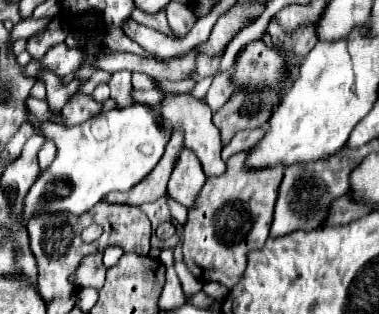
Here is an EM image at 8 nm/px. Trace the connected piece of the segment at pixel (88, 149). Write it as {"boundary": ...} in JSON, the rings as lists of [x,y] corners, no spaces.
{"boundary":[[[26,104],[24,108],[29,122],[47,137],[55,139],[57,157],[49,167],[41,169],[37,181],[23,199],[23,227],[35,215],[57,211],[83,215],[107,193],[129,191],[133,185],[137,185],[145,175],[155,169],[155,165],[165,153],[169,131],[157,125],[155,113],[145,105],[111,109],[107,113],[93,115],[89,121],[75,127],[39,121],[28,112]]]}

